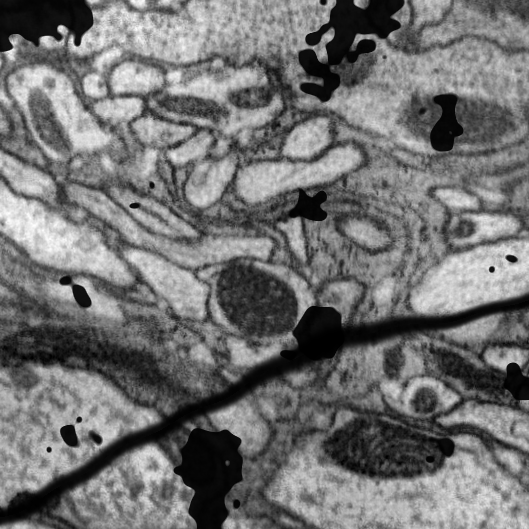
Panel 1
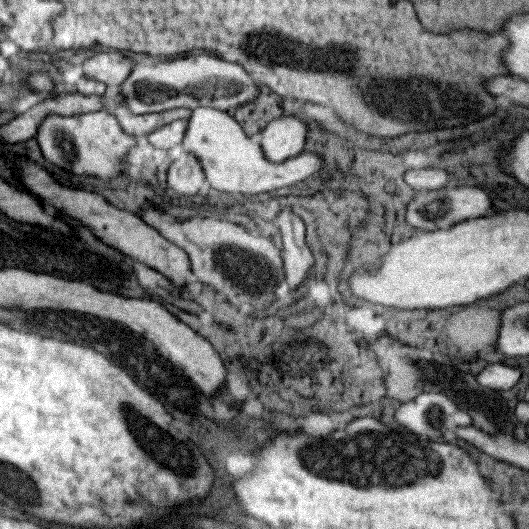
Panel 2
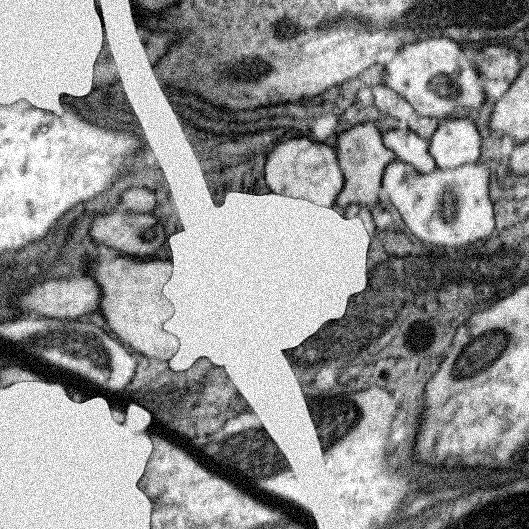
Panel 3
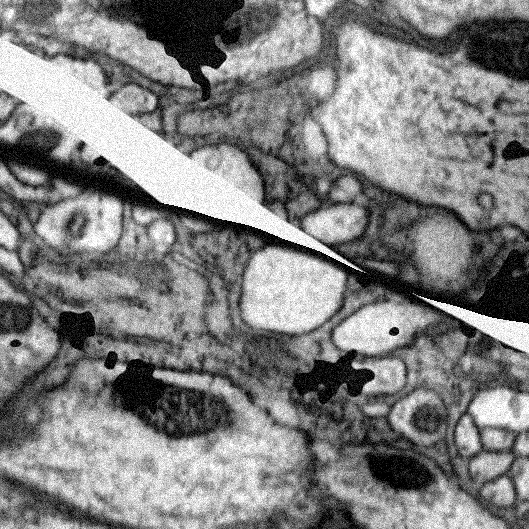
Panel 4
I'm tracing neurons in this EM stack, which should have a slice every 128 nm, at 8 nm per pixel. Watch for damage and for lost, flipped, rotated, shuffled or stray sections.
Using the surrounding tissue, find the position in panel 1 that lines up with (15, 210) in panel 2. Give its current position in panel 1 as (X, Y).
(18, 219)

